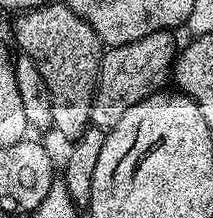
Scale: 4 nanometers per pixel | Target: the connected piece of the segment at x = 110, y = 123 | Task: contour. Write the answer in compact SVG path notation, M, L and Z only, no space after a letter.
M165 31L148 35L129 45L114 45L100 61L100 78L92 100L92 125L97 130L113 129L126 115L131 105L145 101L154 93L161 92L169 84L178 56L178 45L172 42L173 34Z

